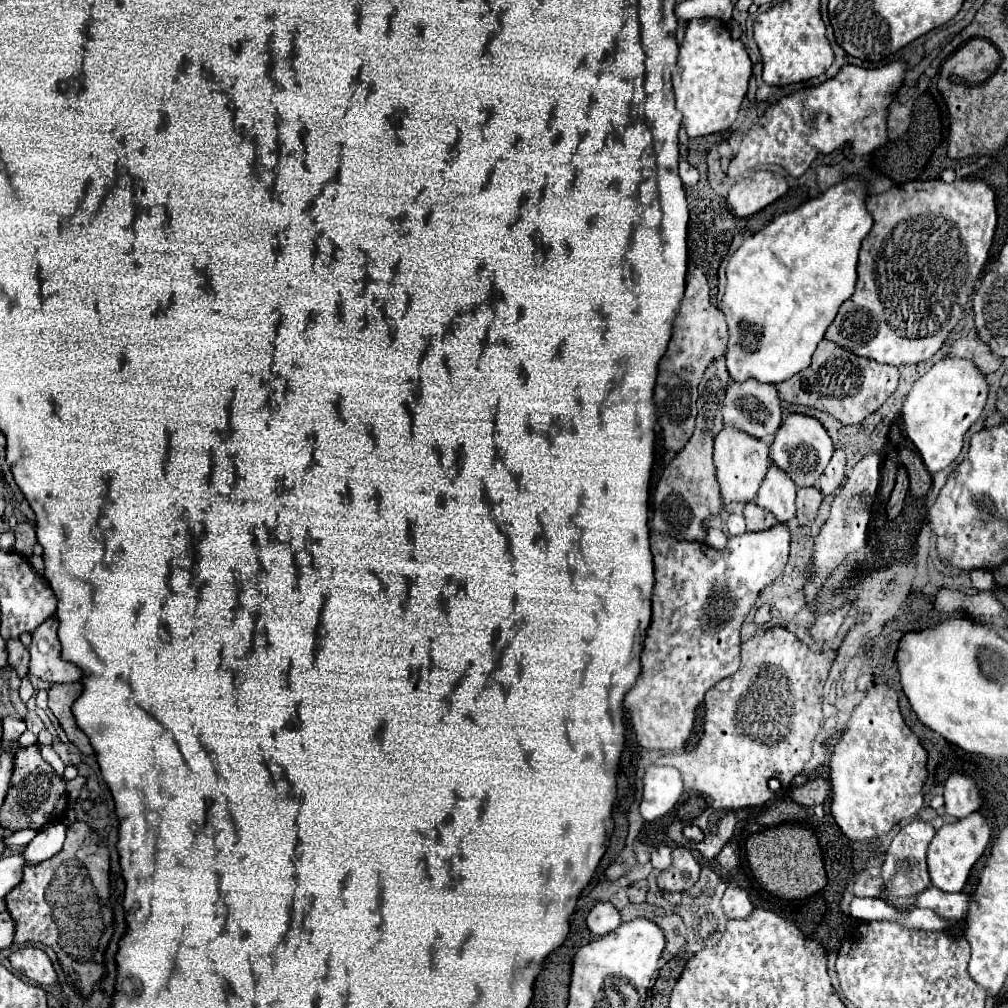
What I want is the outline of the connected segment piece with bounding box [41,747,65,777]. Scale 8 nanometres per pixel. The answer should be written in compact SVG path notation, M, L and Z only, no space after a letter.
M41 747L41 755L43 755L43 759L55 769L55 775L57 777L63 777L63 761L59 759L59 755L53 751L53 747Z

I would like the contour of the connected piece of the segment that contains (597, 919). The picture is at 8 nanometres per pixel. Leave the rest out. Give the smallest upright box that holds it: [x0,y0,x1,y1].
[587,903,621,937]

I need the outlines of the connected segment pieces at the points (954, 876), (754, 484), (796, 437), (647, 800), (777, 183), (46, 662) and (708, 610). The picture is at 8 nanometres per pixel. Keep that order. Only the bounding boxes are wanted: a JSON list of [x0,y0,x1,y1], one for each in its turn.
[[927,813,991,893],[715,425,769,503],[771,413,833,487],[641,765,683,821],[727,171,789,217],[31,617,81,683],[625,523,791,751]]

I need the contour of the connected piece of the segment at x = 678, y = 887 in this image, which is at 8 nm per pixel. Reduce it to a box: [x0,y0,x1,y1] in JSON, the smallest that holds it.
[657,847,701,893]

